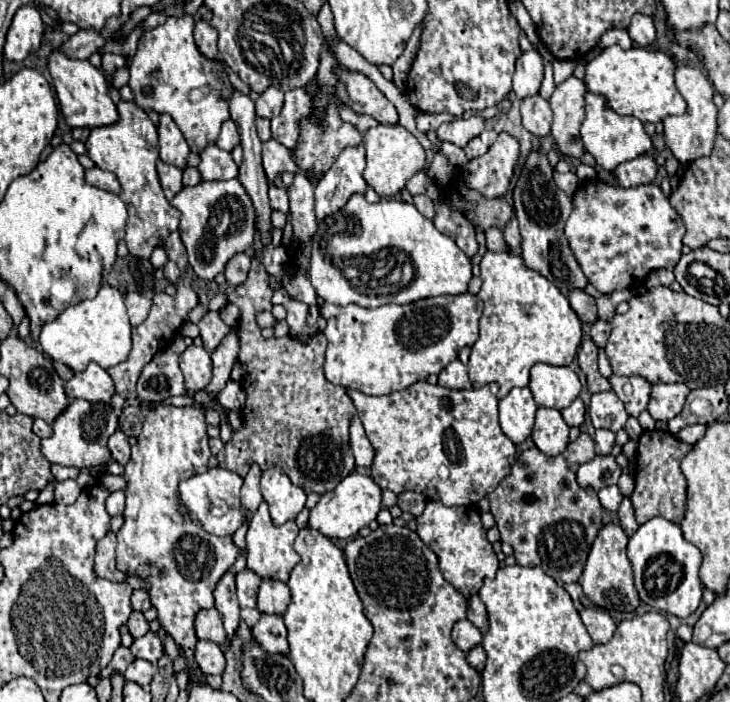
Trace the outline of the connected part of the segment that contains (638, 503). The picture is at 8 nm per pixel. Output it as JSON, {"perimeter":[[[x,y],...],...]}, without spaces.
{"perimeter":[[[663,429],[643,431],[637,447],[637,471],[635,471],[635,491],[631,495],[633,509],[637,523],[645,523],[653,517],[665,517],[673,523],[681,523],[685,517],[685,493],[687,493],[687,481],[681,471],[681,459],[693,449],[693,445],[687,445],[679,441],[675,435]]]}

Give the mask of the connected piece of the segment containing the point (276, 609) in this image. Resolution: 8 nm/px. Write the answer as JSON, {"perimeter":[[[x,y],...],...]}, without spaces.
{"perimeter":[[[263,579],[259,585],[259,597],[257,597],[257,609],[261,613],[273,613],[273,615],[283,615],[287,605],[291,601],[289,587],[281,581],[273,579]]]}

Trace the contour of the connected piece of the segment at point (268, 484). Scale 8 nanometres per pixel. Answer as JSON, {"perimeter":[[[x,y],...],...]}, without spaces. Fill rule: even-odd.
{"perimeter":[[[277,467],[263,471],[261,493],[269,505],[273,525],[283,525],[293,521],[305,507],[305,491],[289,481]]]}

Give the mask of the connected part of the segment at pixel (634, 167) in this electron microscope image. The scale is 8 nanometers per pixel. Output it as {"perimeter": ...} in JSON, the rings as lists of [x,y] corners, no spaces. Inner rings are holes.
{"perimeter":[[[639,155],[633,161],[621,163],[615,167],[615,177],[621,187],[637,187],[637,185],[649,185],[655,181],[657,175],[657,163],[651,155]]]}

